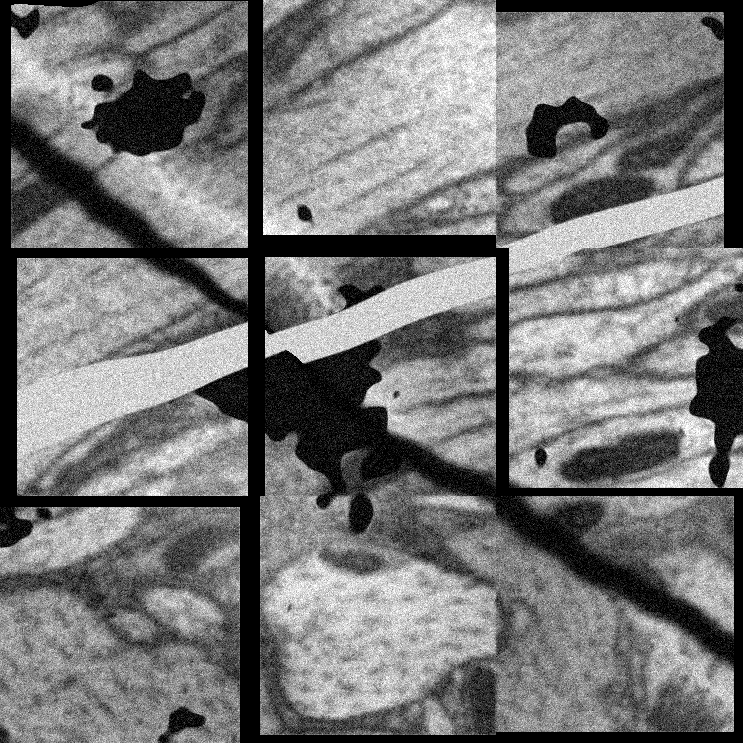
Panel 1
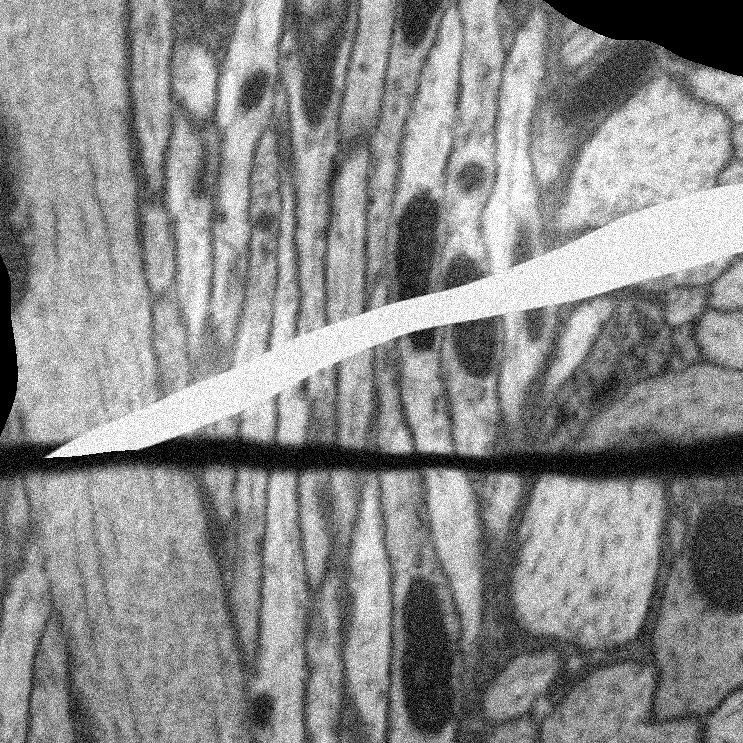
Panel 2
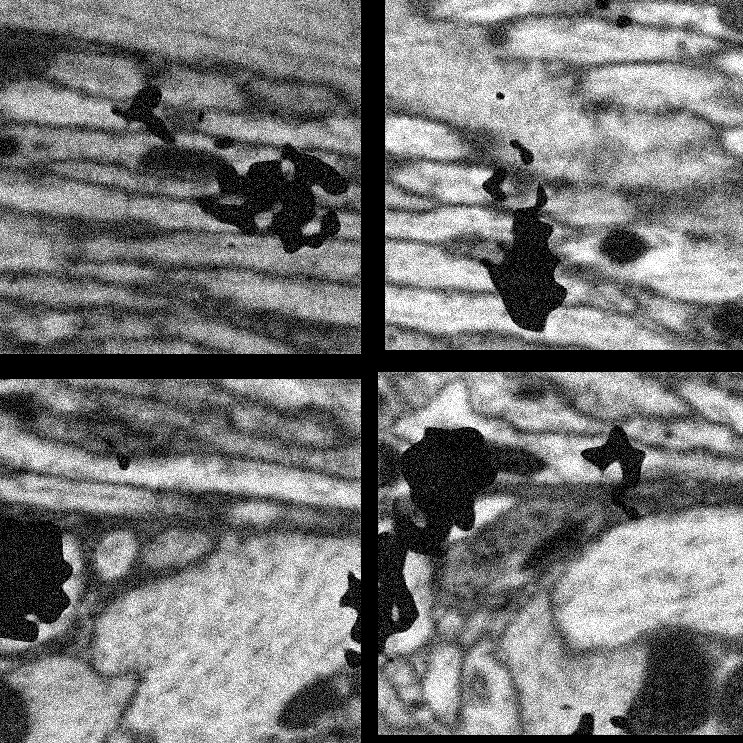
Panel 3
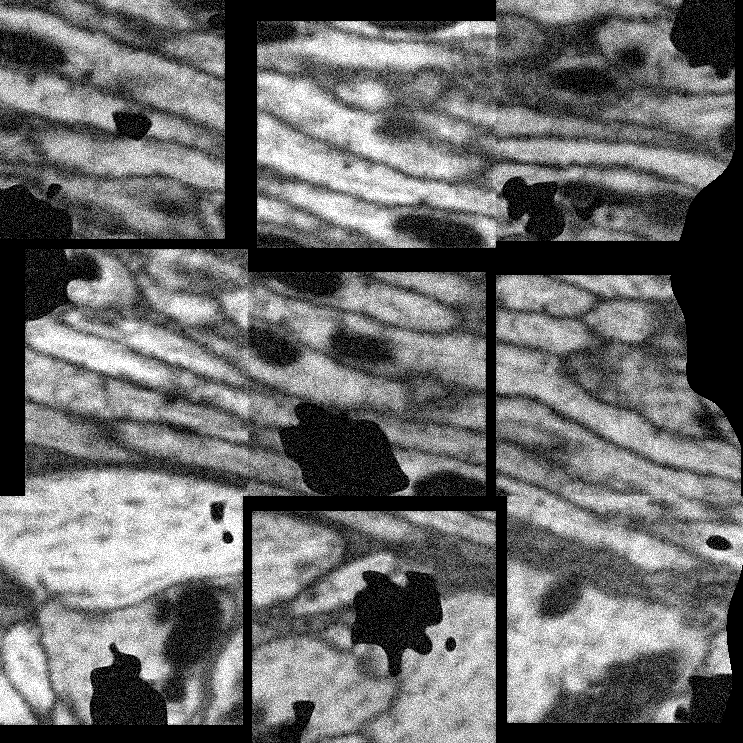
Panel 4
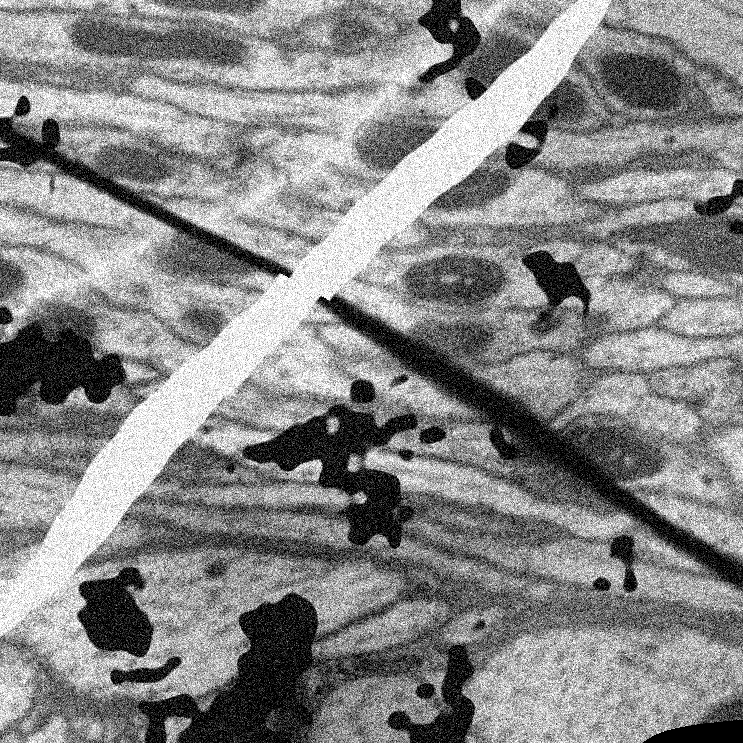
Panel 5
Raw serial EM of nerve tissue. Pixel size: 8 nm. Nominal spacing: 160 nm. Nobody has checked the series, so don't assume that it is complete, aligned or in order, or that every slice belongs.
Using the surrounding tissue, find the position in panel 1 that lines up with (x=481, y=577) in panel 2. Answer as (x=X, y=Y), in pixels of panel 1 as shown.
(x=328, y=541)

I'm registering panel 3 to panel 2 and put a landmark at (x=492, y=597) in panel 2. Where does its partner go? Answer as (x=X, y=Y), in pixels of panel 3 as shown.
(x=74, y=481)

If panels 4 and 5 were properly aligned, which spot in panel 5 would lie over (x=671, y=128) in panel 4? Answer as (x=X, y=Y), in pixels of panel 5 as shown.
(x=700, y=153)

